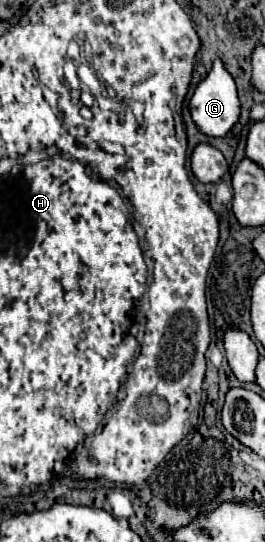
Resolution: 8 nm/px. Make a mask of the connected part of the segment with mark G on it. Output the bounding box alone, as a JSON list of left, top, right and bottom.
[188,60,240,136]

